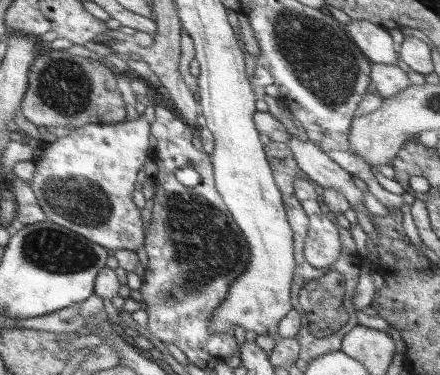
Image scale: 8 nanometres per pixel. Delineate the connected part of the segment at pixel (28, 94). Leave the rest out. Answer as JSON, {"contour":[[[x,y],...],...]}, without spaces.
{"contour":[[[40,50],[28,70],[28,86],[20,102],[20,112],[34,128],[64,126],[74,130],[86,124],[108,126],[126,122],[124,106],[114,84],[114,74],[106,64],[74,56],[68,50]]]}

